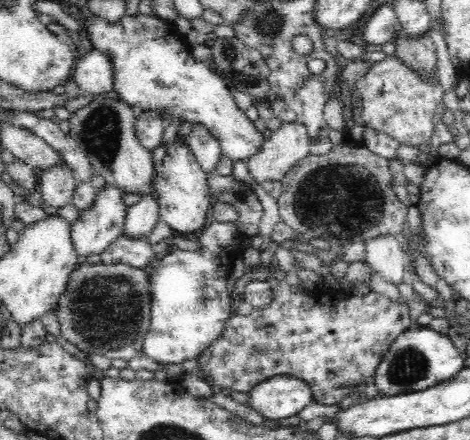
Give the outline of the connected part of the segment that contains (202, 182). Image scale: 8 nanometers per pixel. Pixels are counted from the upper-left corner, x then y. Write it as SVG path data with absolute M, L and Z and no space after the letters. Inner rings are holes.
M161 143L152 152L154 161L156 198L158 200L159 215L166 225L171 227L175 235L186 237L188 234L202 230L207 224L207 212L210 208L210 198L207 175L202 171L188 145L178 143Z

